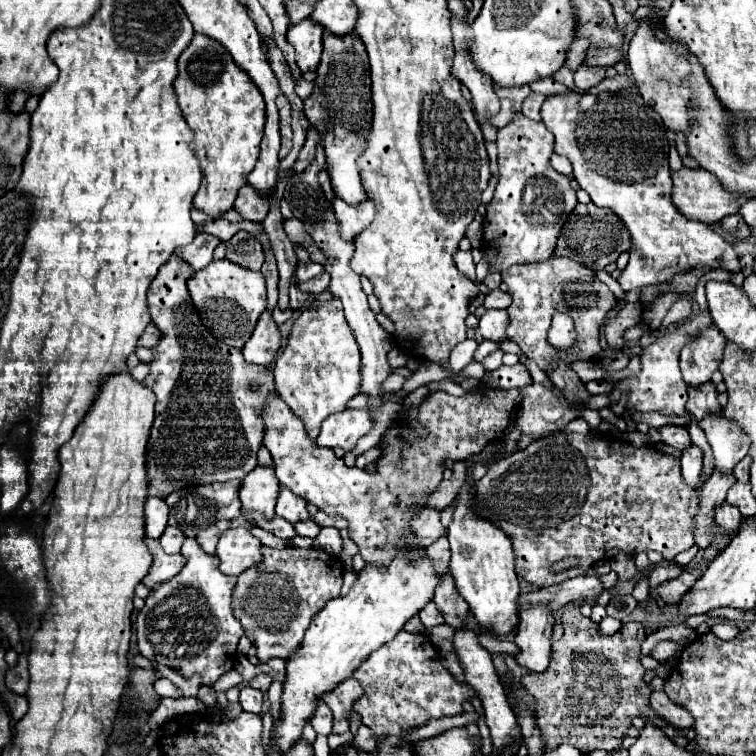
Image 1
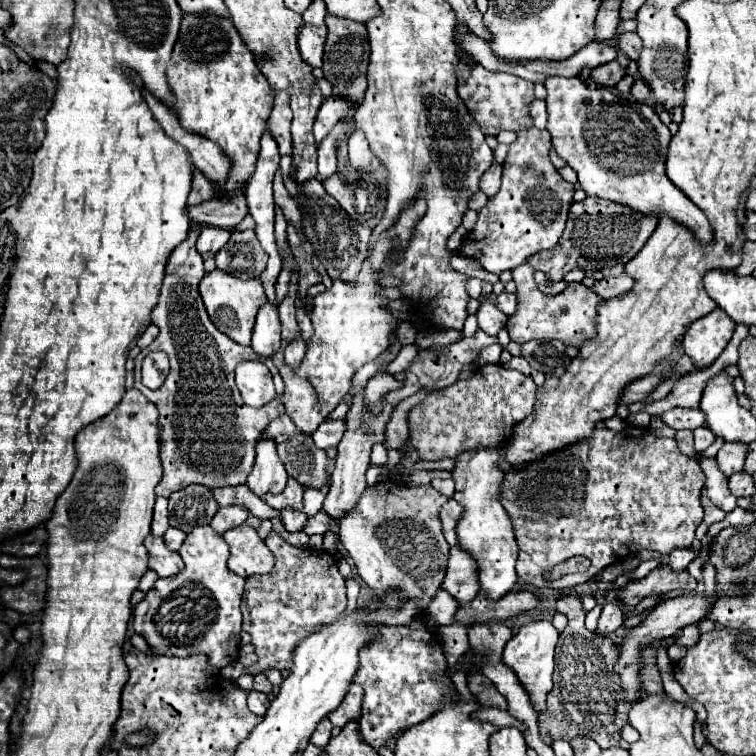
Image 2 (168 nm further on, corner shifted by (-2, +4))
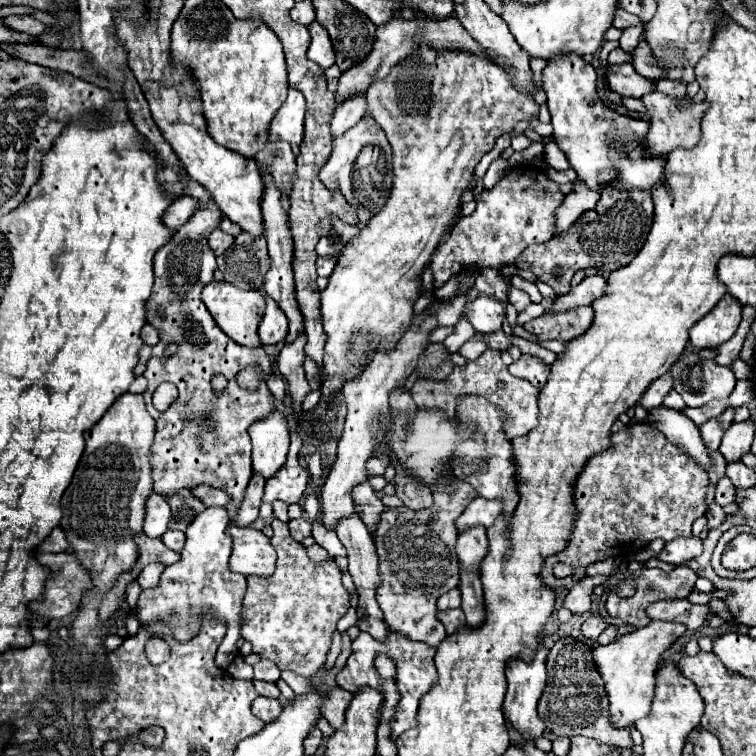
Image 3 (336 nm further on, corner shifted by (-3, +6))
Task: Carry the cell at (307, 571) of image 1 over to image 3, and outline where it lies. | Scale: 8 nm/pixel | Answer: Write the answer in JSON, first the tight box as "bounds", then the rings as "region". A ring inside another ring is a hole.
{"bounds":[242,520,348,676],"region":[[[272,520],[272,546],[278,554],[276,572],[270,578],[248,576],[248,588],[242,600],[242,638],[252,644],[252,652],[272,660],[280,670],[292,670],[300,676],[314,676],[326,662],[336,622],[348,612],[348,592],[342,586],[342,572],[334,560],[314,564],[306,548],[292,540],[288,524]]]}

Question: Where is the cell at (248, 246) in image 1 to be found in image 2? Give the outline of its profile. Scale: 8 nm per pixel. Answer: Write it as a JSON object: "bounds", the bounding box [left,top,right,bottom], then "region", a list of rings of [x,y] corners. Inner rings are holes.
{"bounds":[215,230,267,278],"region":[[[253,230],[231,232],[229,242],[215,254],[217,268],[237,278],[253,278],[265,270],[267,254],[255,238]]]}

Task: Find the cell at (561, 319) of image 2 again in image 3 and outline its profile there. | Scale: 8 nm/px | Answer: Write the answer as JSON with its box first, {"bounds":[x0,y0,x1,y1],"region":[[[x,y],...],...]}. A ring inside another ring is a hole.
{"bounds":[524,306,594,340],"region":[[[590,306],[566,312],[566,314],[544,314],[524,324],[524,330],[534,334],[536,340],[574,340],[584,334],[594,318],[594,310]]]}

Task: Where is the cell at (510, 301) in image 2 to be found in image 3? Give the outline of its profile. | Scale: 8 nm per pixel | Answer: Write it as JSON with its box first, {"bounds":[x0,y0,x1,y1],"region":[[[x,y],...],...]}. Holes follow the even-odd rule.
{"bounds":[508,288,530,312],"region":[[[512,288],[512,290],[510,290],[510,294],[508,294],[508,302],[510,302],[518,312],[522,312],[522,310],[530,304],[530,296],[528,296],[524,290]]]}

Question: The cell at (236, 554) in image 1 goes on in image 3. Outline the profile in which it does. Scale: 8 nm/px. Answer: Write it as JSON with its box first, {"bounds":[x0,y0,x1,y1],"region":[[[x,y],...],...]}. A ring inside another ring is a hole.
{"bounds":[228,526,276,576],"region":[[[228,526],[228,534],[234,542],[230,556],[232,572],[240,572],[244,576],[272,576],[276,552],[260,530],[250,526]]]}

